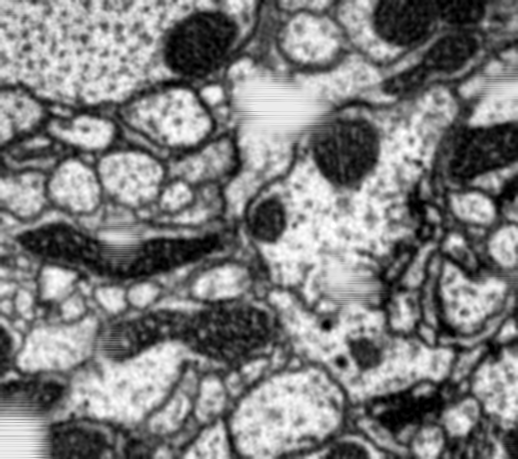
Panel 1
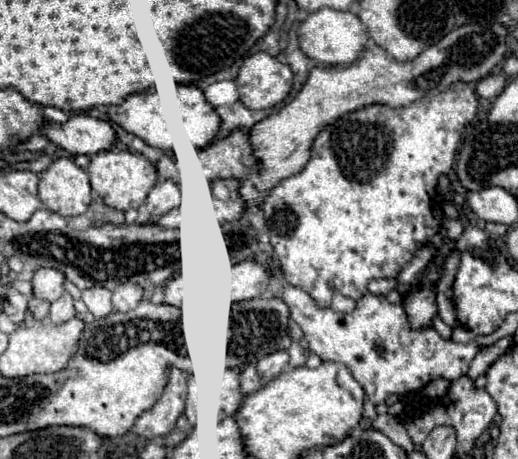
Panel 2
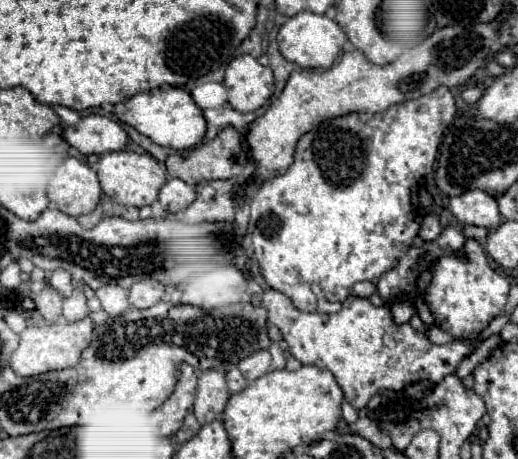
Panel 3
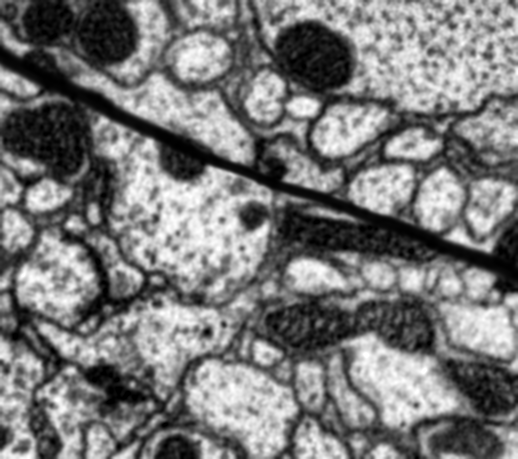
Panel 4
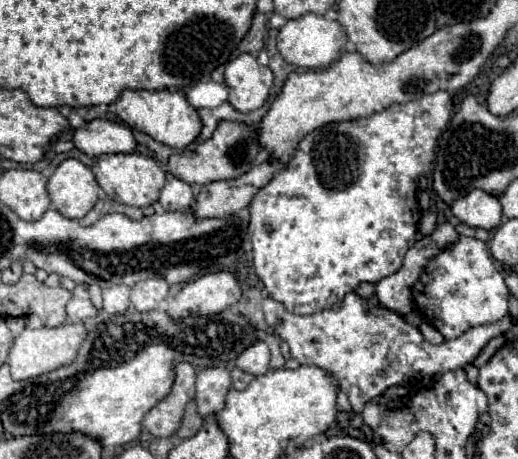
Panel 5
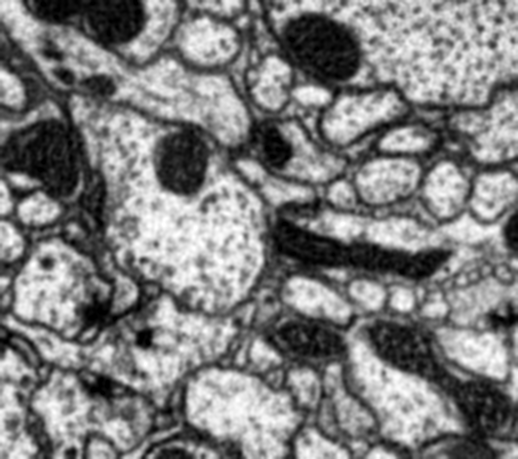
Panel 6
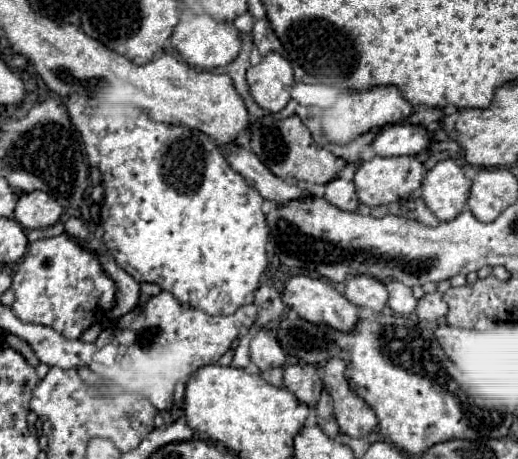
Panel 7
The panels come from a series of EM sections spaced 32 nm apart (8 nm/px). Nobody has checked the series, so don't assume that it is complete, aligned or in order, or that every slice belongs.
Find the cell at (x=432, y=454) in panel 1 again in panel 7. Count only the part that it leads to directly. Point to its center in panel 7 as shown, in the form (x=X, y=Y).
(x=100, y=454)

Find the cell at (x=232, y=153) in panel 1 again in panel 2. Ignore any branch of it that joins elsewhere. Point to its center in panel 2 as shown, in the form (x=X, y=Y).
(x=228, y=158)

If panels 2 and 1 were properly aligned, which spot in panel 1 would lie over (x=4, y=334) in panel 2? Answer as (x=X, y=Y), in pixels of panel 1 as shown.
(x=17, y=332)

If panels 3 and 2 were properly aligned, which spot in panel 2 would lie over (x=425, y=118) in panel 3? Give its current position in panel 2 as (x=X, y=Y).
(x=444, y=115)

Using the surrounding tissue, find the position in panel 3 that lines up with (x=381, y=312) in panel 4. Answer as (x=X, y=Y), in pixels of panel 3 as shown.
(x=144, y=329)

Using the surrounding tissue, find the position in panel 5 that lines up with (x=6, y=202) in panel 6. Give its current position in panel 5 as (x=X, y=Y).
(x=511, y=202)

